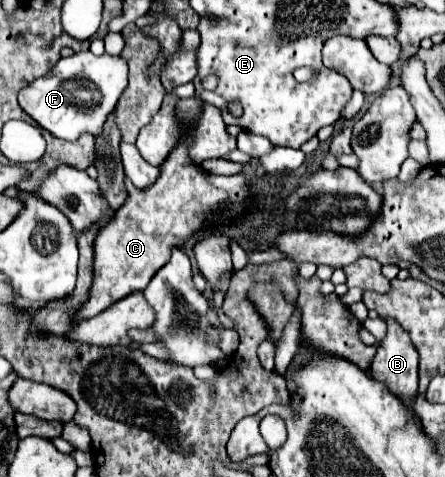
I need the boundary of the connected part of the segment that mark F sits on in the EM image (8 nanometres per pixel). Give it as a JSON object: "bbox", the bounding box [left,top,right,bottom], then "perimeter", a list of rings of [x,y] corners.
{"bbox":[18,50,128,140],"perimeter":[[[90,50],[60,58],[50,74],[20,90],[18,102],[42,128],[62,140],[78,140],[82,132],[98,136],[108,114],[114,110],[128,84],[128,66],[122,56],[94,56]]]}

